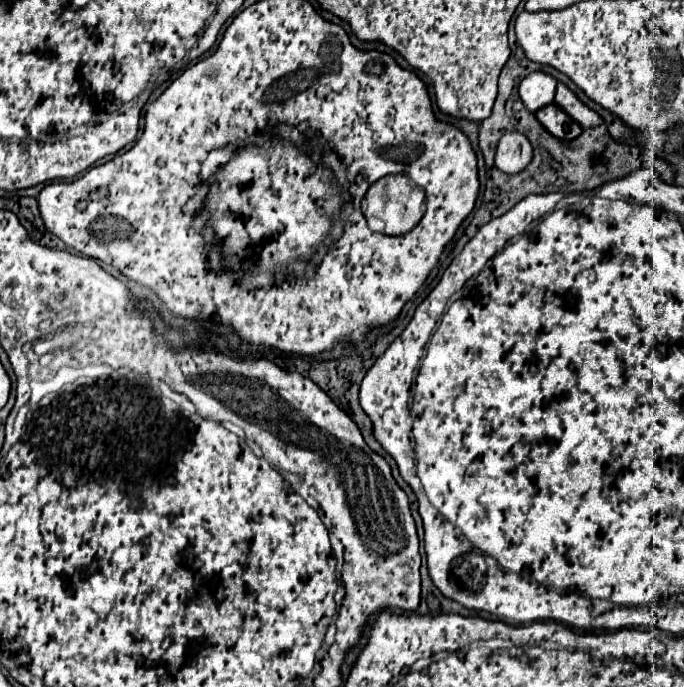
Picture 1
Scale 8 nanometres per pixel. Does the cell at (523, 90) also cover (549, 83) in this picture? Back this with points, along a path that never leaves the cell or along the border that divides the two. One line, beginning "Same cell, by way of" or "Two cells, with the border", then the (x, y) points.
Same cell, by way of (535, 83)

